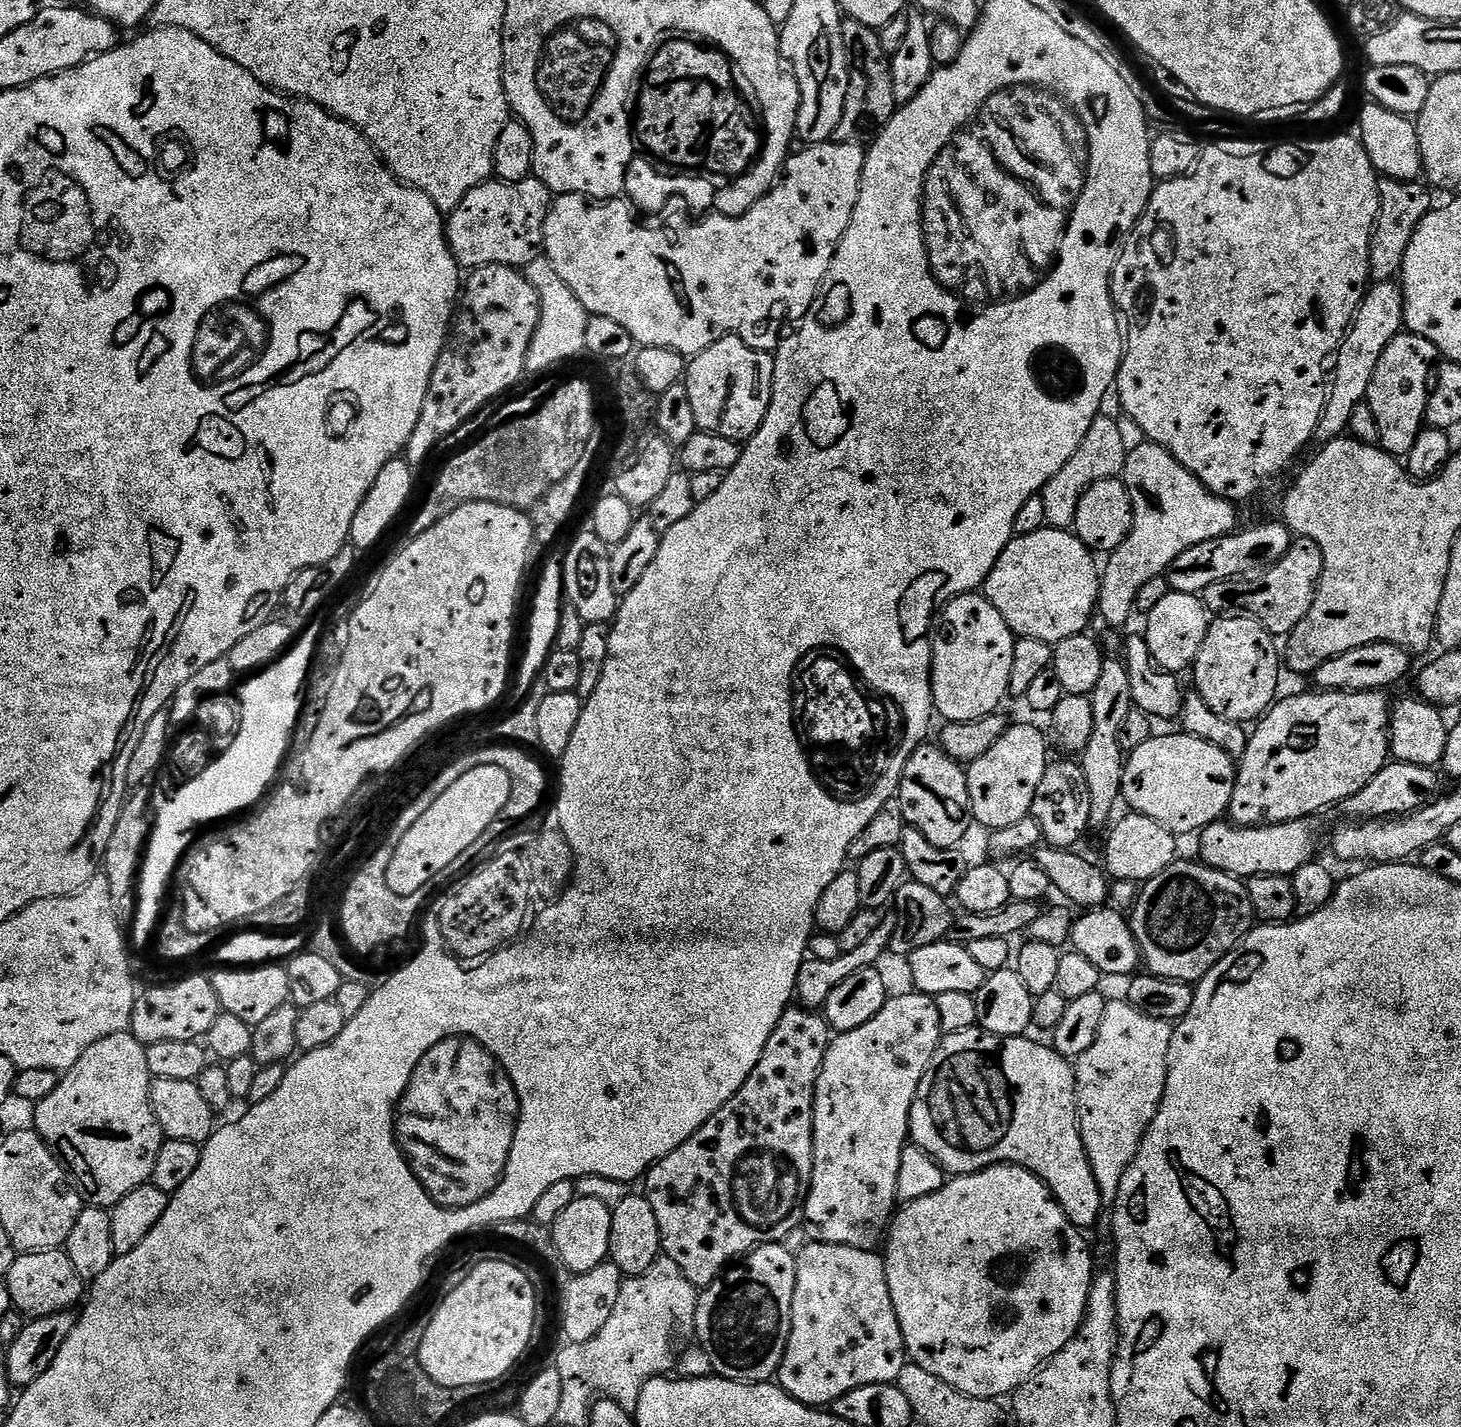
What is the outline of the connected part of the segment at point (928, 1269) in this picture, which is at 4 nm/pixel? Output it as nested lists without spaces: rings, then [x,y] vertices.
[[[995,1164],[993,1168],[983,1168],[981,1172],[975,1172],[969,1176],[958,1176],[949,1179],[945,1183],[942,1190],[938,1190],[934,1194],[930,1194],[926,1198],[918,1198],[918,1202],[903,1205],[895,1213],[894,1219],[886,1233],[886,1247],[883,1249],[884,1269],[886,1270],[886,1278],[890,1286],[890,1298],[894,1302],[894,1310],[898,1314],[898,1322],[900,1329],[904,1335],[904,1350],[907,1359],[913,1364],[922,1366],[922,1370],[926,1370],[926,1374],[934,1374],[934,1378],[942,1378],[942,1382],[946,1382],[950,1386],[954,1386],[954,1390],[958,1390],[962,1394],[966,1394],[970,1398],[982,1398],[983,1400],[999,1401],[1000,1396],[1011,1397],[1027,1380],[1032,1379],[1049,1360],[1055,1358],[1066,1346],[1066,1342],[1070,1342],[1075,1338],[1080,1323],[1084,1321],[1084,1311],[1088,1308],[1088,1295],[1092,1289],[1092,1277],[1094,1275],[1094,1267],[1092,1268],[1092,1252],[1088,1249],[1088,1244],[1084,1241],[1085,1233],[1079,1228],[1075,1228],[1066,1218],[1066,1214],[1062,1210],[1062,1206],[1052,1197],[1052,1191],[1048,1185],[1043,1184],[1033,1172],[1020,1168],[1016,1164]]]

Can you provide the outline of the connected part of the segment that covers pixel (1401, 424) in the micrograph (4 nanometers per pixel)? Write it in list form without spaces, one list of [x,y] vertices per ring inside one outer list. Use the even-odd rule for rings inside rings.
[[[1409,331],[1395,336],[1390,346],[1382,350],[1382,358],[1378,358],[1378,366],[1370,378],[1366,403],[1370,410],[1374,410],[1374,422],[1378,422],[1379,447],[1389,456],[1407,457],[1418,434],[1425,427],[1424,415],[1428,405],[1430,377],[1433,375],[1437,360],[1436,348],[1430,342],[1426,342],[1426,338]]]

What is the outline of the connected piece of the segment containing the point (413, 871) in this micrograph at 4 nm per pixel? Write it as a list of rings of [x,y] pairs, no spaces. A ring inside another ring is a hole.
[[[491,764],[490,766],[478,766],[468,773],[462,774],[410,830],[398,842],[398,850],[394,850],[394,858],[390,858],[390,866],[386,870],[386,886],[394,894],[399,892],[416,892],[428,876],[436,876],[448,860],[460,856],[460,852],[466,851],[476,841],[476,836],[484,832],[484,824],[496,816],[496,812],[502,812],[507,799],[510,798],[510,774],[502,770],[502,766]]]

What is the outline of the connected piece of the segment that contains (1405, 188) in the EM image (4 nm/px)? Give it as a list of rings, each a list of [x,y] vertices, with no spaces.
[[[1387,178],[1380,180],[1380,213],[1376,216],[1372,244],[1368,248],[1368,271],[1375,283],[1386,284],[1399,277],[1406,258],[1406,246],[1410,246],[1410,238],[1414,238],[1418,222],[1422,222],[1422,218],[1426,218],[1426,214],[1434,207],[1434,201],[1428,197],[1427,191],[1429,189],[1420,182]]]

